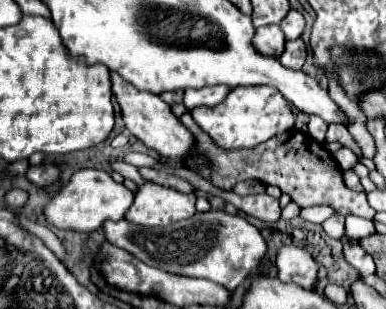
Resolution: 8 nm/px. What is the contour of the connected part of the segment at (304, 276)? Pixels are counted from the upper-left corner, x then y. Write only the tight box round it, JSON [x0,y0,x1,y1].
[276,246,318,288]

